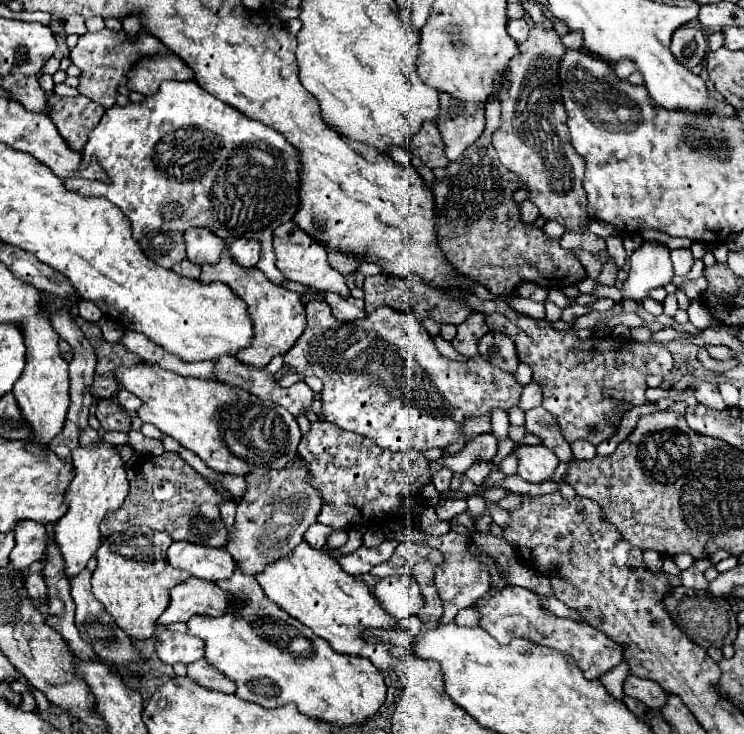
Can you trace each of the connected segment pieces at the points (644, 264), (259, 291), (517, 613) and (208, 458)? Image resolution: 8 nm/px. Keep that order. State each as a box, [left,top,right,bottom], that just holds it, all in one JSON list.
[[624,242,674,302],[200,250,306,368],[474,586,622,680],[116,364,302,476]]

